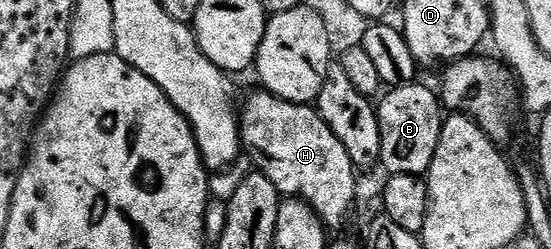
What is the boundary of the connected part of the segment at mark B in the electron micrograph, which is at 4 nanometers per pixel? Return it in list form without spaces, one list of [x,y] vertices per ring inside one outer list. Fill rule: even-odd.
[[[405,83],[389,88],[379,98],[378,116],[380,118],[380,165],[388,168],[389,174],[415,173],[427,174],[438,147],[442,116],[442,101],[421,83]]]

